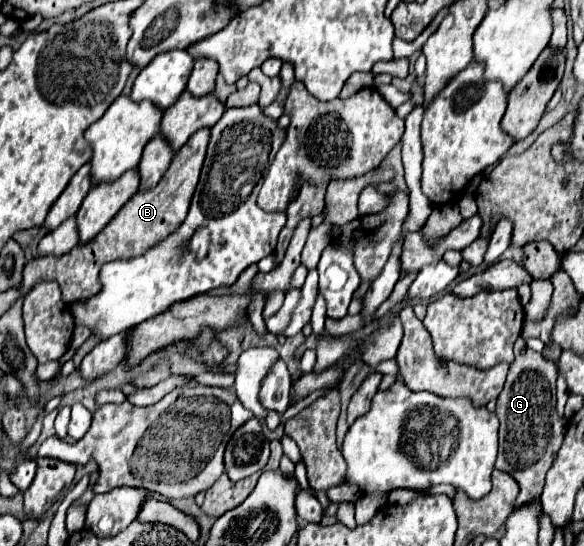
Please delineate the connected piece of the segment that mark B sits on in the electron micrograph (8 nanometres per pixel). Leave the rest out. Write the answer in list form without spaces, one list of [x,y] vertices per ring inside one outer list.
[[[202,128],[196,134],[190,136],[186,146],[176,154],[174,162],[170,164],[166,176],[150,190],[138,190],[122,208],[120,212],[108,222],[108,226],[90,242],[78,244],[64,256],[42,256],[26,264],[24,268],[24,280],[22,280],[22,294],[26,294],[36,280],[56,280],[62,288],[64,302],[74,300],[86,300],[100,292],[100,268],[106,262],[118,260],[118,258],[130,258],[136,256],[136,252],[142,252],[146,248],[152,248],[158,244],[158,240],[164,240],[182,220],[186,218],[190,198],[194,194],[194,188],[198,184],[202,160],[206,156],[206,144],[210,140],[210,128]]]

